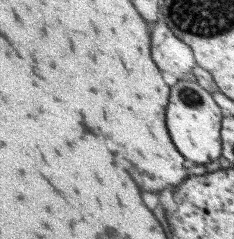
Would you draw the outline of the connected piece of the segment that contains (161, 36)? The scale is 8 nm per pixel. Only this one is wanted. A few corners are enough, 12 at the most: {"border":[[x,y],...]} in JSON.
{"border":[[165,18],[155,26],[155,60],[179,80],[197,67],[193,48]]}

